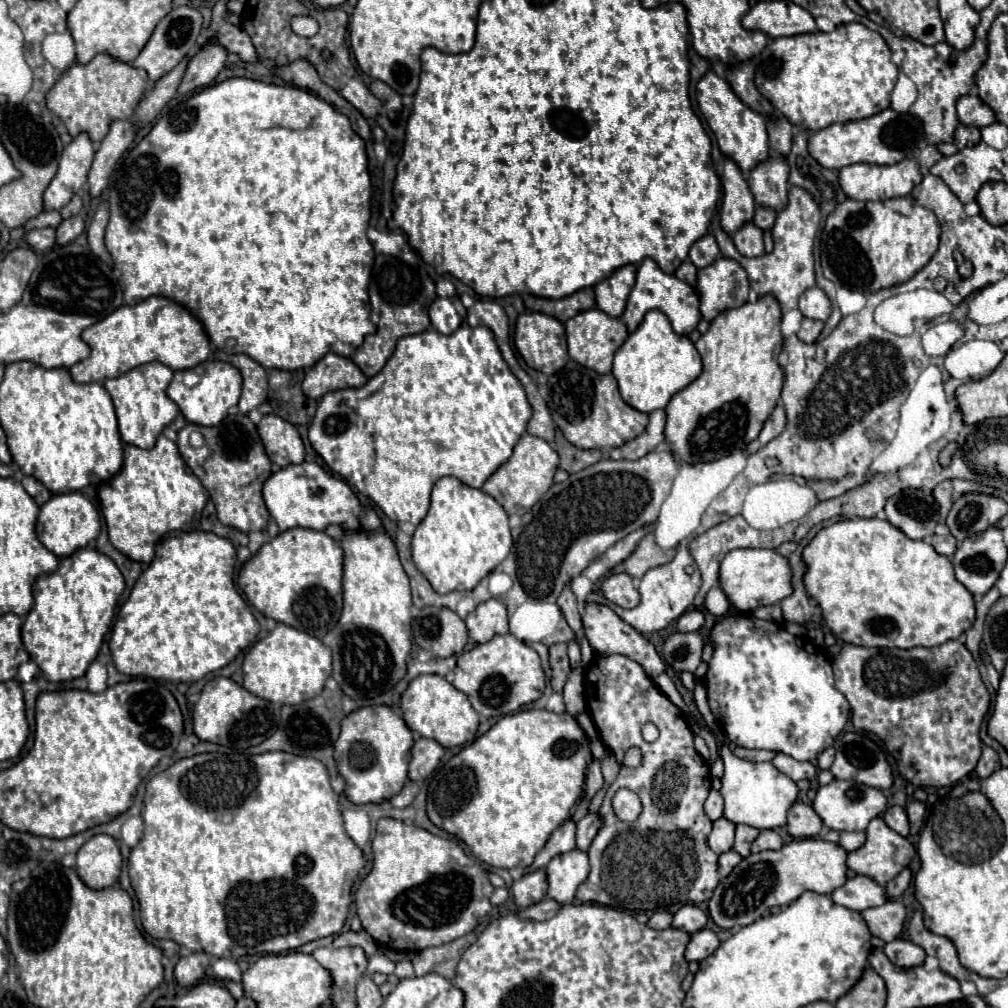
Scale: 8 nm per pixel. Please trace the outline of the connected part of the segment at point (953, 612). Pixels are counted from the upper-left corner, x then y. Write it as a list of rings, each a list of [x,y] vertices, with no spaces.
[[[851,518],[851,520],[841,520],[835,522],[823,530],[819,530],[815,534],[815,538],[805,546],[803,550],[803,562],[807,566],[805,570],[805,590],[809,592],[809,596],[821,606],[823,612],[823,620],[829,626],[829,630],[835,634],[835,638],[841,638],[843,642],[855,644],[855,646],[871,646],[871,648],[915,648],[915,646],[939,646],[947,640],[955,640],[959,638],[959,634],[963,634],[975,620],[975,602],[973,602],[973,594],[955,578],[953,574],[953,566],[949,562],[947,556],[941,556],[933,550],[933,546],[925,540],[909,540],[901,530],[893,528],[887,520],[879,520],[879,518]]]

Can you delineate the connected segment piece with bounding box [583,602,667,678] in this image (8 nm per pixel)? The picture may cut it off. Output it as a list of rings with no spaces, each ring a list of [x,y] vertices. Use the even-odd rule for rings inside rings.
[[[587,602],[583,606],[583,628],[585,628],[585,636],[591,644],[591,648],[597,654],[623,654],[623,656],[629,656],[635,662],[639,662],[651,678],[657,678],[661,672],[667,670],[665,662],[655,652],[655,646],[643,634],[639,634],[631,624],[621,620],[609,606],[603,606],[603,604],[597,604],[597,602]]]

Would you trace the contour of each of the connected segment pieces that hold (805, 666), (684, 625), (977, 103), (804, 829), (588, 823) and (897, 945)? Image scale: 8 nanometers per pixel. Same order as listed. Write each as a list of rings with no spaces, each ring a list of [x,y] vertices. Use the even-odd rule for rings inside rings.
[[[727,614],[723,616],[719,622],[715,622],[715,626],[709,630],[707,634],[711,646],[713,646],[713,658],[709,662],[709,670],[705,674],[705,688],[707,688],[707,702],[709,702],[709,708],[711,712],[723,720],[723,726],[725,726],[725,734],[727,738],[737,744],[737,746],[743,746],[743,748],[763,748],[763,750],[773,750],[773,752],[783,752],[795,760],[807,760],[807,762],[813,762],[823,750],[827,750],[829,746],[833,746],[835,738],[839,736],[839,732],[843,730],[847,718],[849,718],[849,702],[845,700],[845,696],[835,688],[835,680],[833,680],[833,670],[831,670],[831,664],[829,664],[829,658],[825,654],[821,654],[823,650],[813,646],[811,642],[803,642],[801,638],[789,634],[783,626],[771,622],[771,620],[761,620],[761,618],[755,618],[753,614]]]
[[[689,610],[677,620],[677,632],[697,632],[705,622],[701,610]]]
[[[967,94],[967,96],[961,96],[957,100],[957,116],[963,124],[967,126],[975,126],[975,128],[983,128],[983,126],[989,126],[995,122],[995,114],[993,110],[983,104],[977,96],[973,94]]]
[[[795,802],[789,808],[789,814],[787,814],[787,832],[793,838],[813,838],[813,836],[817,836],[821,832],[821,828],[823,828],[823,822],[813,812],[813,808],[809,804]]]
[[[587,814],[583,820],[577,822],[577,850],[587,852],[591,840],[595,838],[601,822],[597,814]]]
[[[893,940],[887,942],[883,946],[885,956],[899,968],[913,968],[913,966],[921,966],[925,960],[925,950],[917,948],[917,944],[913,944],[911,940]]]

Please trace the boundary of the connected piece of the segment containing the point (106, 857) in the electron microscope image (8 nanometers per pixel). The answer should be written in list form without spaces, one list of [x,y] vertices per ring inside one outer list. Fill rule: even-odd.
[[[97,834],[77,852],[77,874],[89,888],[107,888],[117,884],[121,874],[119,842],[109,834]]]

